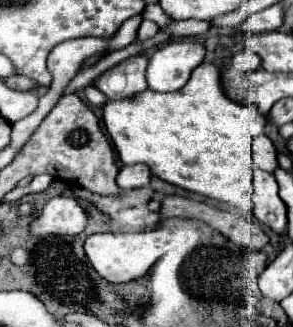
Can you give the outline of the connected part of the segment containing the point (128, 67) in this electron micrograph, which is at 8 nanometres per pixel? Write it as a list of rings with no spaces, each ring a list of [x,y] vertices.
[[[142,54],[132,56],[120,64],[116,64],[102,76],[98,76],[94,86],[100,92],[104,92],[108,96],[108,100],[132,98],[132,96],[144,92],[144,88],[146,88],[146,78],[144,78],[146,64],[148,64],[146,56],[142,56]]]

